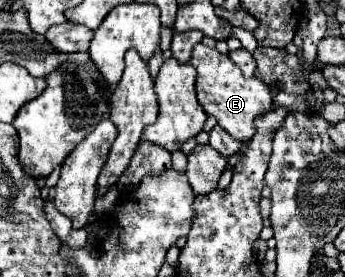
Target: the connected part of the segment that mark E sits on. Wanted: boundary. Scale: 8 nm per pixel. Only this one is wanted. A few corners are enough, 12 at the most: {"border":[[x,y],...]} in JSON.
{"border":[[202,43],[190,63],[204,111],[236,141],[272,107],[272,87]]}

